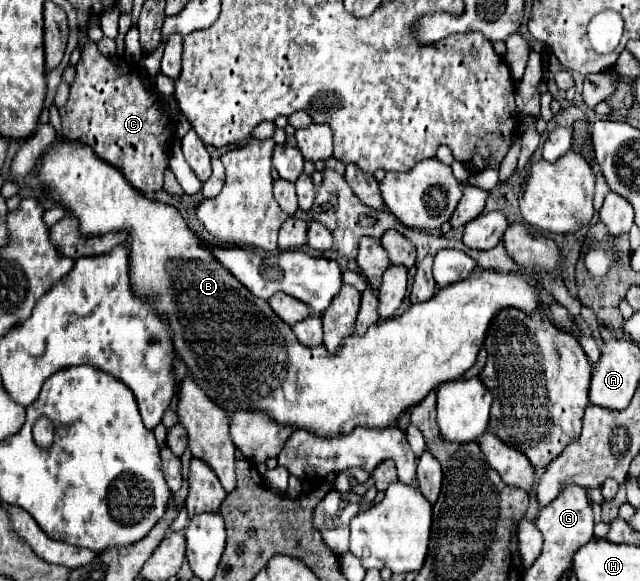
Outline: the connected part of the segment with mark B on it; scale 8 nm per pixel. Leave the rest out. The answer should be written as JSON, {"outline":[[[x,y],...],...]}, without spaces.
{"outline":[[[61,140],[57,142],[43,158],[41,158],[41,172],[39,172],[39,178],[43,180],[43,186],[47,190],[47,194],[55,200],[55,202],[61,202],[69,214],[77,216],[79,222],[81,222],[81,232],[85,236],[99,236],[99,234],[107,234],[107,232],[117,232],[117,230],[125,230],[129,232],[129,238],[127,238],[127,244],[131,246],[131,282],[133,282],[133,290],[145,298],[159,314],[167,316],[169,318],[169,324],[171,324],[171,330],[175,332],[175,350],[179,352],[181,360],[189,366],[195,382],[201,386],[201,390],[205,390],[205,394],[217,404],[221,406],[223,410],[227,412],[235,412],[235,410],[263,410],[267,412],[269,416],[273,416],[277,422],[281,424],[293,424],[297,428],[303,428],[303,430],[311,430],[313,434],[321,434],[321,436],[333,436],[333,434],[347,434],[349,430],[353,430],[355,426],[359,424],[365,424],[365,426],[373,426],[373,428],[383,428],[383,426],[389,426],[393,424],[405,410],[409,410],[411,406],[415,406],[417,402],[421,402],[433,388],[437,388],[439,384],[443,382],[451,382],[451,380],[457,380],[461,378],[477,360],[477,354],[485,342],[485,334],[489,330],[489,324],[491,320],[497,316],[499,310],[503,308],[515,308],[515,310],[521,310],[525,314],[533,314],[537,310],[537,306],[541,306],[541,286],[539,286],[539,278],[535,270],[529,270],[529,268],[523,268],[521,272],[501,272],[501,270],[475,270],[471,272],[467,278],[459,280],[459,282],[453,282],[451,286],[447,288],[441,288],[431,300],[427,302],[421,302],[421,304],[413,304],[409,306],[401,316],[395,316],[395,318],[389,318],[385,322],[379,322],[375,326],[371,326],[363,336],[349,336],[341,342],[339,346],[339,352],[335,354],[329,354],[325,346],[317,346],[317,348],[307,348],[303,346],[291,326],[287,326],[273,310],[271,306],[261,300],[261,298],[255,298],[245,286],[241,286],[241,282],[237,282],[225,268],[221,268],[221,264],[217,264],[217,260],[213,260],[211,252],[199,242],[199,238],[189,230],[187,222],[183,220],[183,216],[179,214],[177,208],[169,206],[169,204],[163,204],[163,202],[151,202],[147,200],[141,192],[133,190],[133,186],[129,186],[129,182],[125,182],[125,178],[121,178],[121,172],[115,172],[113,166],[105,164],[105,162],[99,162],[99,158],[93,154],[93,150],[89,150],[89,146],[81,144],[81,142],[69,142],[69,140]]]}

